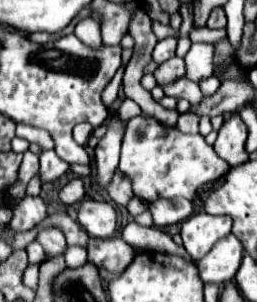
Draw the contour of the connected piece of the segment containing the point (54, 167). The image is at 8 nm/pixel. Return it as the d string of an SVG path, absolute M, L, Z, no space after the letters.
M42 150L40 154L40 174L42 174L42 184L50 184L56 182L58 178L62 178L68 170L68 164L58 158L58 154L54 150Z

